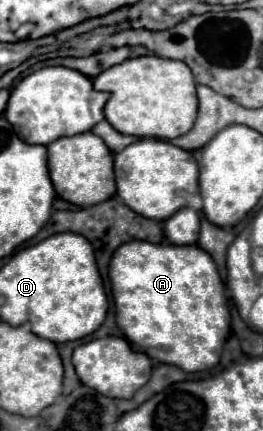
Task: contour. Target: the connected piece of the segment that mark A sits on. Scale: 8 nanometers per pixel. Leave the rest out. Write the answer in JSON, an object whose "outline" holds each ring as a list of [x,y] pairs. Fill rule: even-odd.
{"outline":[[[131,240],[115,250],[109,278],[117,308],[117,328],[135,350],[185,372],[207,370],[219,362],[223,342],[229,336],[231,314],[217,266],[203,248]]]}

